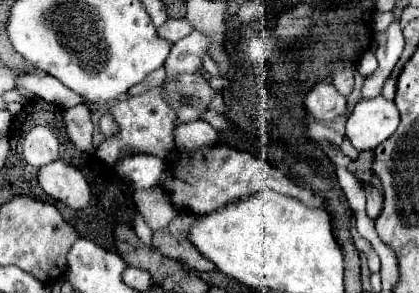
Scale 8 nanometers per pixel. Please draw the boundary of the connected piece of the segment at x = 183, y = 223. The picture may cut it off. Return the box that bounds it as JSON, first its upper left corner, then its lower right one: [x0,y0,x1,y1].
[152,213,214,271]

